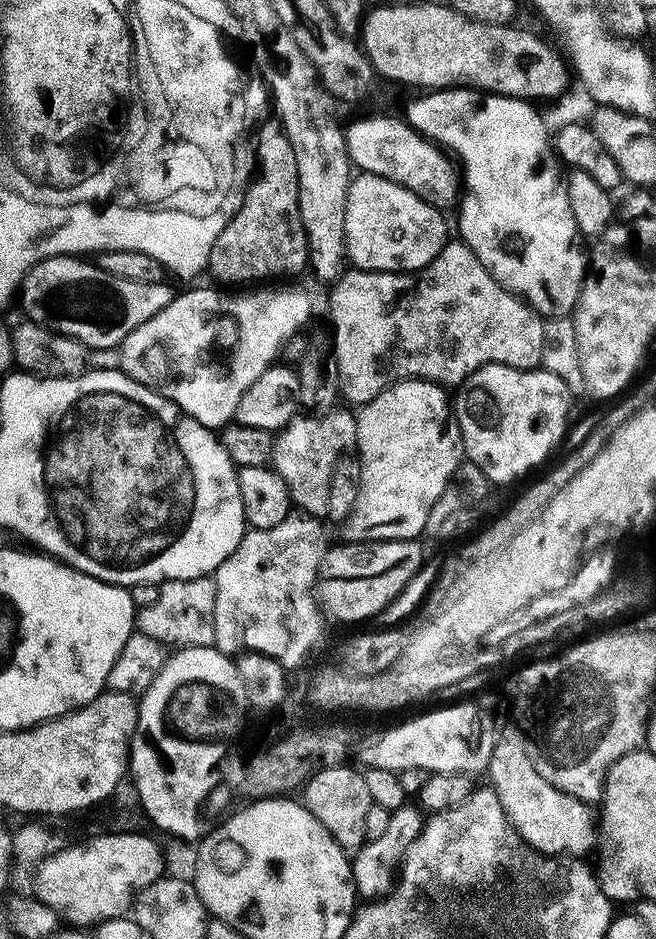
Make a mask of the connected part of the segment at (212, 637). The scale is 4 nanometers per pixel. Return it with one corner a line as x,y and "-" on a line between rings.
212,576
197,580
169,580
159,585
156,600
138,612
138,631
154,642
162,642
169,650
185,648
215,648
218,626
218,586

